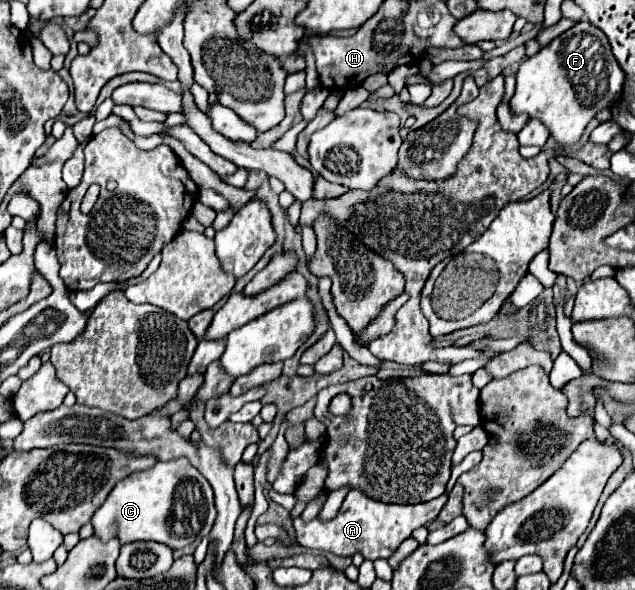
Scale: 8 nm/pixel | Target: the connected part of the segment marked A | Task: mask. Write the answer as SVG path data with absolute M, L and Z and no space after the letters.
M354 489L354 491L348 491L340 513L332 521L322 523L320 519L314 519L310 523L302 523L302 519L296 517L294 529L296 529L298 543L314 551L330 551L336 555L354 555L356 551L360 551L364 559L370 559L370 561L380 557L388 559L392 551L406 537L412 535L414 529L434 521L446 501L448 501L448 493L442 493L434 501L426 501L418 505L388 505L388 503L372 501L366 495L362 495L358 489Z

